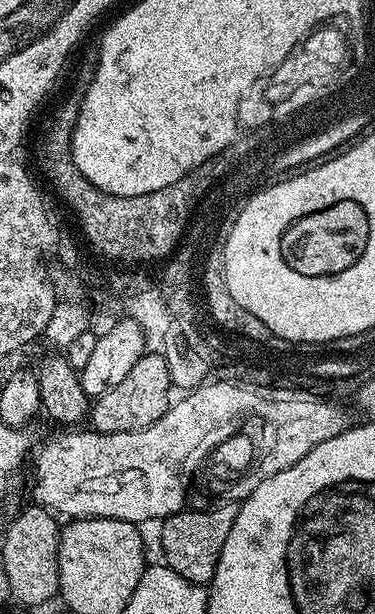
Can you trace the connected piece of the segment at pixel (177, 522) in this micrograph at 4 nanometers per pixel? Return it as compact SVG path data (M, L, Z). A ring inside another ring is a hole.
M218 504L209 510L183 510L161 521L162 556L167 568L176 570L180 578L188 578L193 584L209 585L216 574L216 562L220 562L220 550L224 550L224 538L236 522L238 504Z

